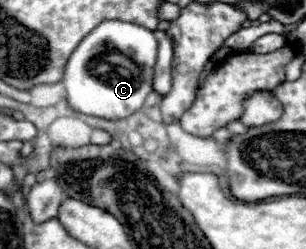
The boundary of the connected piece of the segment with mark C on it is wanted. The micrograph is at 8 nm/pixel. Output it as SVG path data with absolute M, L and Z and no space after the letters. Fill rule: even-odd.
M104 20L98 24L72 52L62 84L70 108L82 114L108 120L126 118L144 106L144 98L152 92L156 64L154 32L122 20ZM100 66L108 66L108 74L100 74Z

